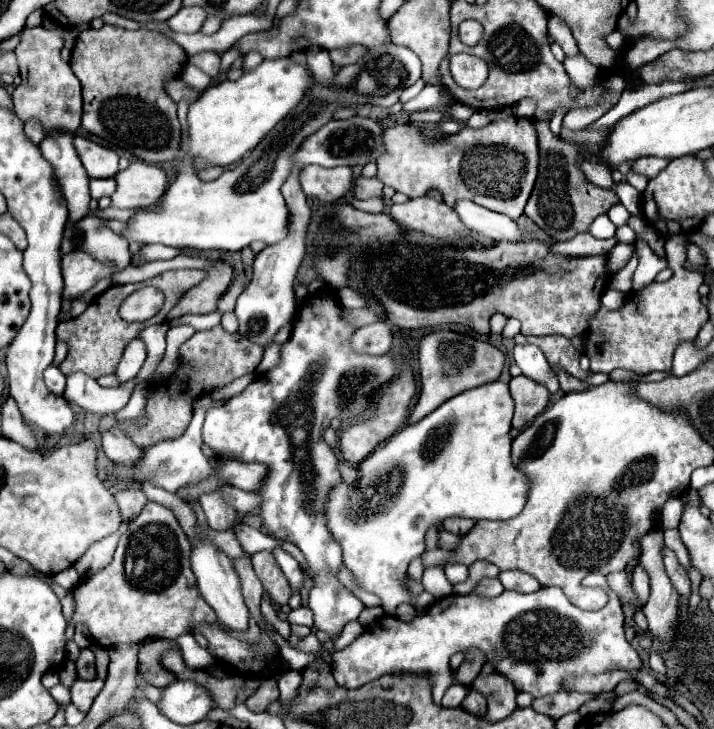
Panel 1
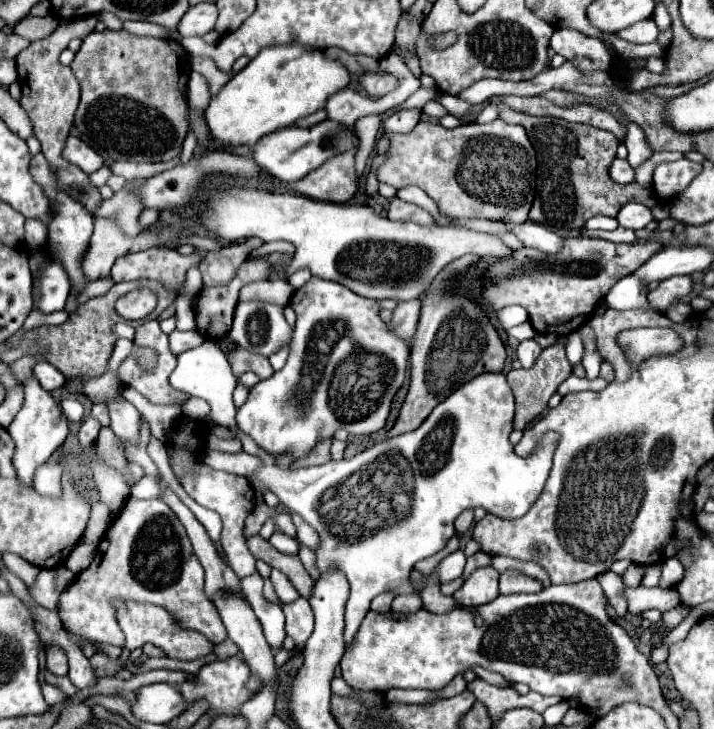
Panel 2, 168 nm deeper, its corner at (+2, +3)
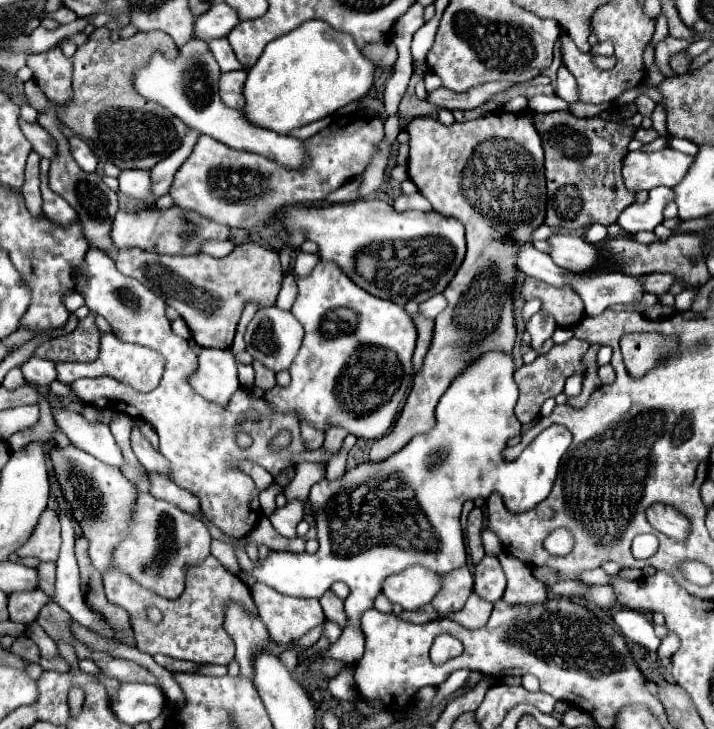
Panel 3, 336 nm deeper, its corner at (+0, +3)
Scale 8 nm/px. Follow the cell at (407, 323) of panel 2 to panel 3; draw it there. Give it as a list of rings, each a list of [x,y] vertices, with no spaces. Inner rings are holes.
[[[436,295],[436,297],[430,297],[428,301],[424,301],[420,305],[420,313],[424,317],[428,317],[428,319],[434,319],[438,313],[442,313],[446,309],[446,305],[448,305],[446,297],[444,295]]]

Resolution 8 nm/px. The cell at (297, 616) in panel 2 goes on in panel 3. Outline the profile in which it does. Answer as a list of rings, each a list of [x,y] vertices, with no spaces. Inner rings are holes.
[[[254,585],[252,599],[256,607],[260,607],[260,619],[264,621],[270,639],[276,643],[288,645],[324,621],[318,599],[288,597],[266,585]]]

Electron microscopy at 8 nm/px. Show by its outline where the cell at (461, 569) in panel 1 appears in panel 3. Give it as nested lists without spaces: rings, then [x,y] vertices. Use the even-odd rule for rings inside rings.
[[[412,567],[404,573],[390,575],[382,583],[382,593],[390,599],[390,603],[402,605],[406,611],[418,611],[440,589],[440,575],[428,569]]]

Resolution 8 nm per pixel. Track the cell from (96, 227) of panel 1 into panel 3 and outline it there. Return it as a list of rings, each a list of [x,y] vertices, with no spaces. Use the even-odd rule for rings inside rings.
[[[188,129],[186,131],[186,137],[180,145],[180,149],[176,149],[176,153],[172,153],[170,157],[166,157],[164,161],[160,161],[160,165],[156,165],[152,169],[152,189],[154,189],[154,195],[160,197],[160,195],[166,195],[172,181],[174,181],[174,175],[176,171],[182,167],[182,163],[190,157],[196,141],[198,141],[200,133],[196,133],[194,129]]]

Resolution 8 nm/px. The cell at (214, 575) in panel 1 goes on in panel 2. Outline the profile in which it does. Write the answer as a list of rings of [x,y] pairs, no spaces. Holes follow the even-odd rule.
[[[218,593],[214,599],[212,599],[214,607],[218,609],[220,613],[220,619],[228,631],[228,637],[240,647],[242,655],[244,655],[244,661],[246,665],[250,667],[250,671],[254,675],[258,675],[264,685],[270,683],[270,681],[278,681],[278,671],[276,671],[276,665],[274,665],[274,653],[272,653],[272,647],[266,643],[264,639],[264,633],[262,633],[262,625],[260,621],[256,619],[250,603],[246,599],[242,599],[240,595],[234,595],[234,593]]]

